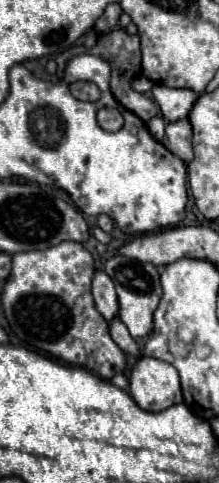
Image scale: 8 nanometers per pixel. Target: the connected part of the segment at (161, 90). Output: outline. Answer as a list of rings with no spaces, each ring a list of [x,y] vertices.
[[[154,85],[152,95],[154,95],[156,103],[160,105],[162,117],[168,123],[186,119],[194,101],[196,101],[194,91],[190,91],[190,89],[172,89],[172,87],[166,87],[166,85]]]

